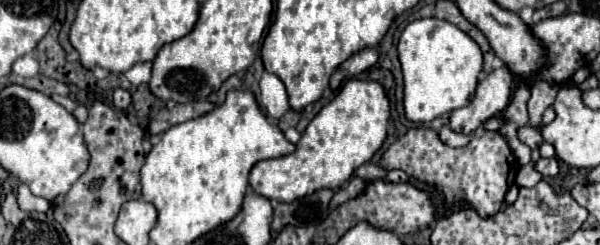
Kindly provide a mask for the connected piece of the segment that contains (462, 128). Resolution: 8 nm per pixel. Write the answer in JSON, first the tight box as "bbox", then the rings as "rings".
{"bbox":[450,68,514,134],"rings":[[[508,68],[490,72],[482,82],[478,82],[472,102],[450,114],[450,128],[454,132],[472,134],[488,118],[502,114],[510,102],[512,86],[514,82]]]}

